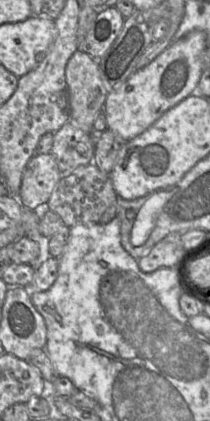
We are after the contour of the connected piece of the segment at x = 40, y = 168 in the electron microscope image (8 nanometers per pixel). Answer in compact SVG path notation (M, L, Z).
M51 152L33 155L24 168L18 200L27 209L41 211L61 176L62 173Z

